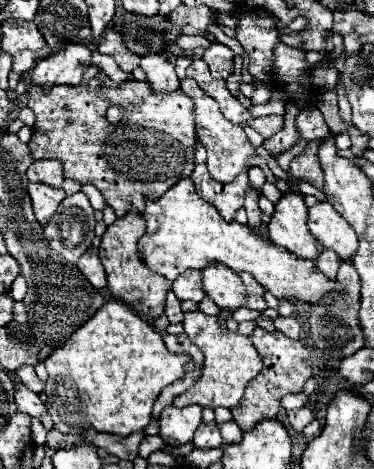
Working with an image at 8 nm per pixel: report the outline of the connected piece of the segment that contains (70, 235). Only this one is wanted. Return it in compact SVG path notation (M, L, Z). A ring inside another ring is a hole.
M83 192L67 196L53 214L53 220L43 228L51 248L71 264L91 246L95 236L95 218L89 198Z

